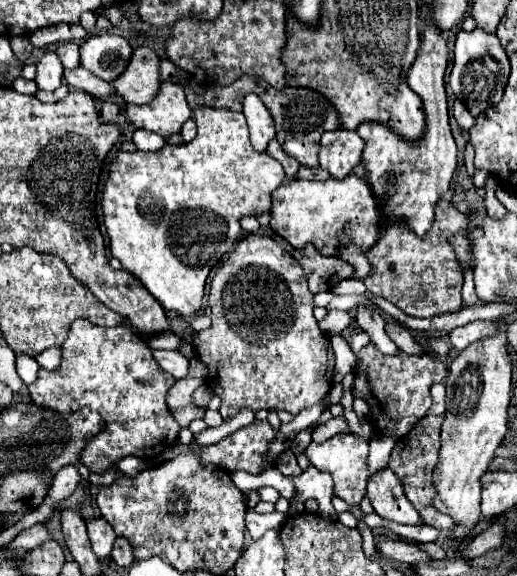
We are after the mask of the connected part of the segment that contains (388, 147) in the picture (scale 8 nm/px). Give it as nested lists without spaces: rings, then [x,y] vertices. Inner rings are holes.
[[[430,24],[424,32],[416,62],[408,72],[408,86],[422,98],[426,112],[426,134],[418,142],[400,140],[390,128],[378,122],[364,122],[358,126],[360,138],[366,142],[362,164],[366,182],[378,198],[382,210],[382,230],[394,222],[404,222],[416,236],[424,236],[434,222],[434,206],[444,192],[448,192],[452,174],[456,170],[456,142],[448,124],[448,106],[444,92],[444,72],[448,66],[448,46],[442,34]]]

